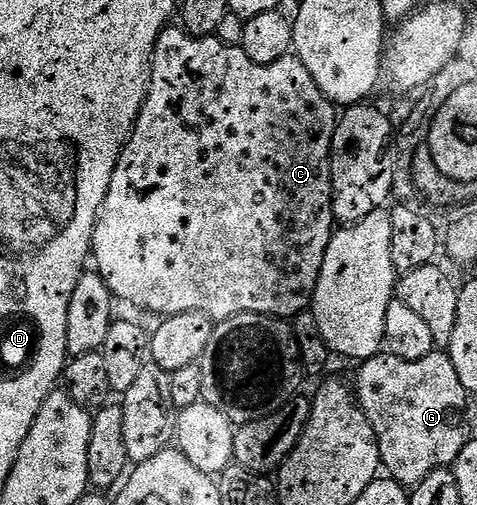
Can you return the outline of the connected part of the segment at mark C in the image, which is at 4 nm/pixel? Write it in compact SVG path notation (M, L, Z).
M169 26L160 33L156 49L152 55L152 83L148 86L148 98L144 102L144 109L140 111L140 117L136 119L131 137L120 157L120 165L116 167L114 178L110 182L110 190L104 199L104 206L100 210L100 223L96 226L96 233L92 239L92 256L94 264L96 260L95 271L106 282L106 286L112 292L117 301L125 300L128 304L133 304L136 308L145 308L148 312L157 312L160 318L169 318L172 316L186 315L188 313L200 313L208 316L213 322L220 320L232 320L235 316L252 318L288 318L284 316L299 317L307 313L313 307L314 297L317 288L320 286L320 271L324 269L324 261L328 259L328 250L332 246L334 235L334 217L333 217L333 195L334 195L334 145L336 129L338 125L338 108L328 100L326 94L319 89L314 78L311 77L309 70L303 65L303 62L295 54L289 54L284 59L273 64L259 65L254 62L244 52L243 47L236 46L231 48L228 44L223 44L220 38L200 39L192 36L185 30L178 29L175 26Z

